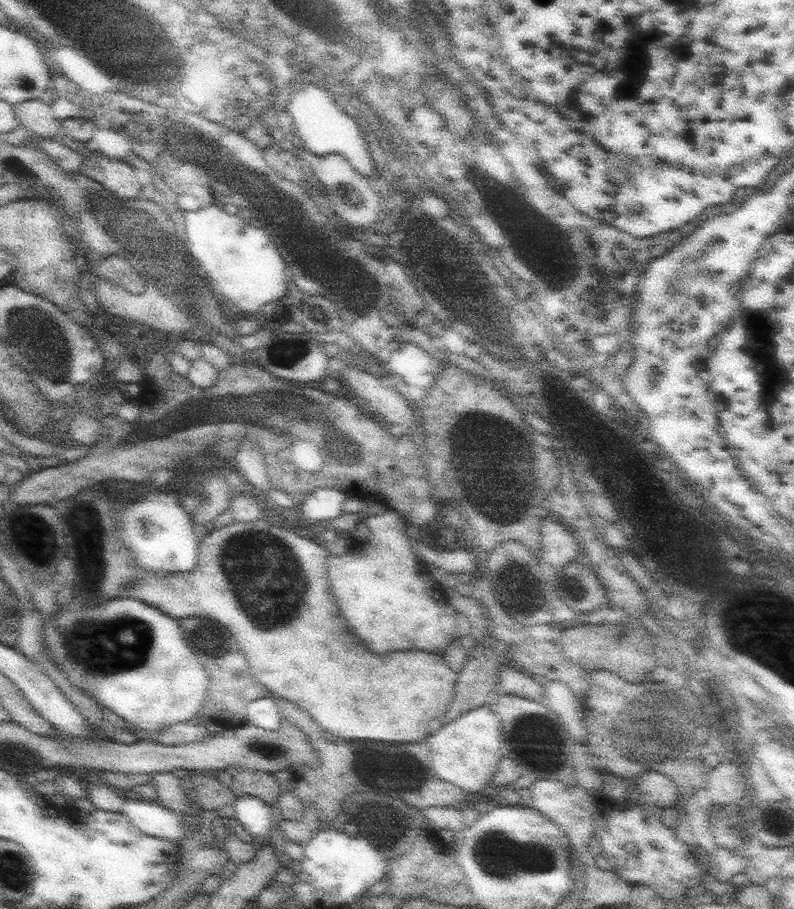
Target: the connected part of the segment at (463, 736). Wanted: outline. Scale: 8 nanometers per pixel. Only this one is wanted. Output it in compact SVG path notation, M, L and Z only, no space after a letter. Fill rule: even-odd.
M491 704L465 712L457 720L451 720L441 730L433 732L429 740L431 750L431 768L439 780L459 786L461 794L481 794L489 784L493 774L503 760L503 732L499 716L491 712Z

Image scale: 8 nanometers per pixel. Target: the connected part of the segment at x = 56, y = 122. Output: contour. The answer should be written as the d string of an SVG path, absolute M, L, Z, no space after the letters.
M35 98L35 100L27 100L23 104L13 106L15 116L19 120L19 124L31 134L31 136L39 136L43 140L53 140L61 136L61 120L53 116L51 112L51 102L47 98L47 102L43 98Z

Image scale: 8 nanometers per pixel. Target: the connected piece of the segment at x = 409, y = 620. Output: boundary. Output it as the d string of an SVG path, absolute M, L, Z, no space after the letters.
M391 508L367 518L361 528L363 542L355 542L347 554L329 554L327 574L331 590L349 628L373 654L405 650L443 656L451 640L463 636L465 628L459 624L457 610L433 598L433 592L427 588L425 582L433 584L435 580L427 572L419 572L421 566L405 536L407 526L403 516Z

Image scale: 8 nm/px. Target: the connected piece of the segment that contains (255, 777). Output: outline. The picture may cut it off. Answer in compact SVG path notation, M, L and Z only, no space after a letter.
M241 768L239 772L233 772L233 784L229 788L237 798L243 794L251 794L251 796L265 800L271 806L275 806L275 802L279 800L279 794L281 794L277 778L267 772L261 772L261 770L255 772L255 770Z

